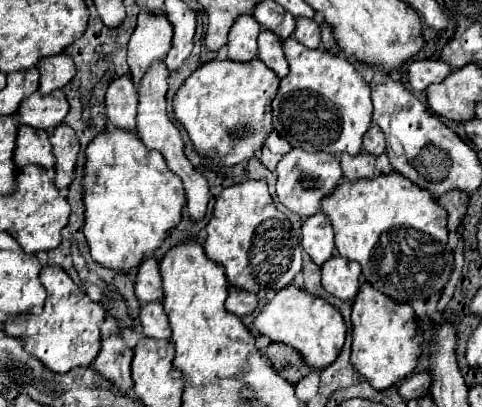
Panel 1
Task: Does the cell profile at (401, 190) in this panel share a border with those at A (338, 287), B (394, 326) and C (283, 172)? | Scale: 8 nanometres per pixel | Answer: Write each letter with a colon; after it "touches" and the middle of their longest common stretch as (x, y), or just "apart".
A: touches (352, 261)
B: touches (385, 294)
C: touches (329, 195)

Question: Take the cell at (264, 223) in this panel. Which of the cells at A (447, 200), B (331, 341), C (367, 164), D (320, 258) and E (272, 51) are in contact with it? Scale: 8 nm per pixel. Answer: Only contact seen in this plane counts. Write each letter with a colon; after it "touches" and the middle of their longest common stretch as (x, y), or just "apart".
A: apart
B: touches (282, 288)
C: apart
D: touches (300, 242)
E: apart

